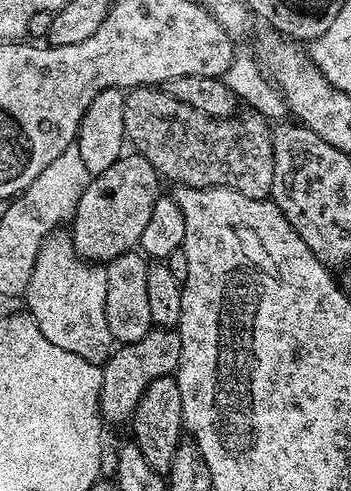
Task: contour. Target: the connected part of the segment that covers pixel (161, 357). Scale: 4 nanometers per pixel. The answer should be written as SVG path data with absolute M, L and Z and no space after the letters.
M154 327L134 344L120 345L105 361L101 370L101 419L106 425L132 421L133 411L155 378L173 376L179 366L181 338L176 331Z

